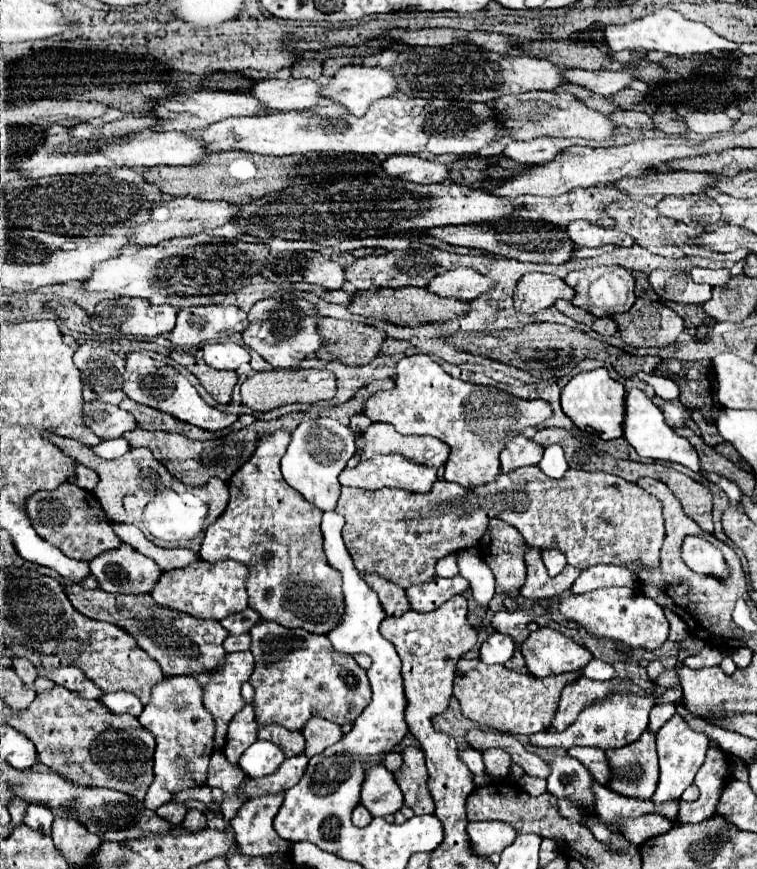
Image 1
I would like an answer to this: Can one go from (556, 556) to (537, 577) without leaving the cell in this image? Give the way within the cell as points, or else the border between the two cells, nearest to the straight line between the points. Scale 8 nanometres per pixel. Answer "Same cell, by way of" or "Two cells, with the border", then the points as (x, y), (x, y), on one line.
Two cells, with the border (541, 552), (541, 556), (544, 565), (546, 566), (548, 575), (551, 575), (552, 577), (557, 577), (566, 568), (567, 564)

